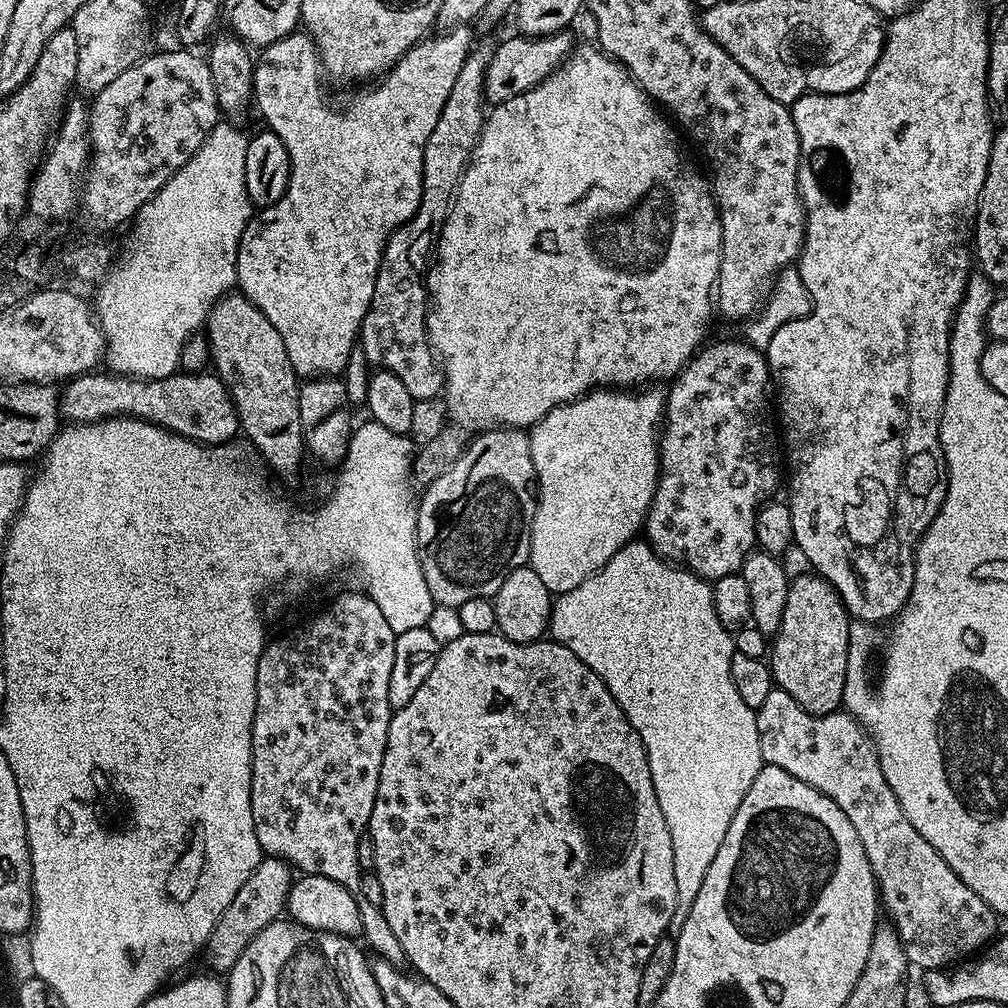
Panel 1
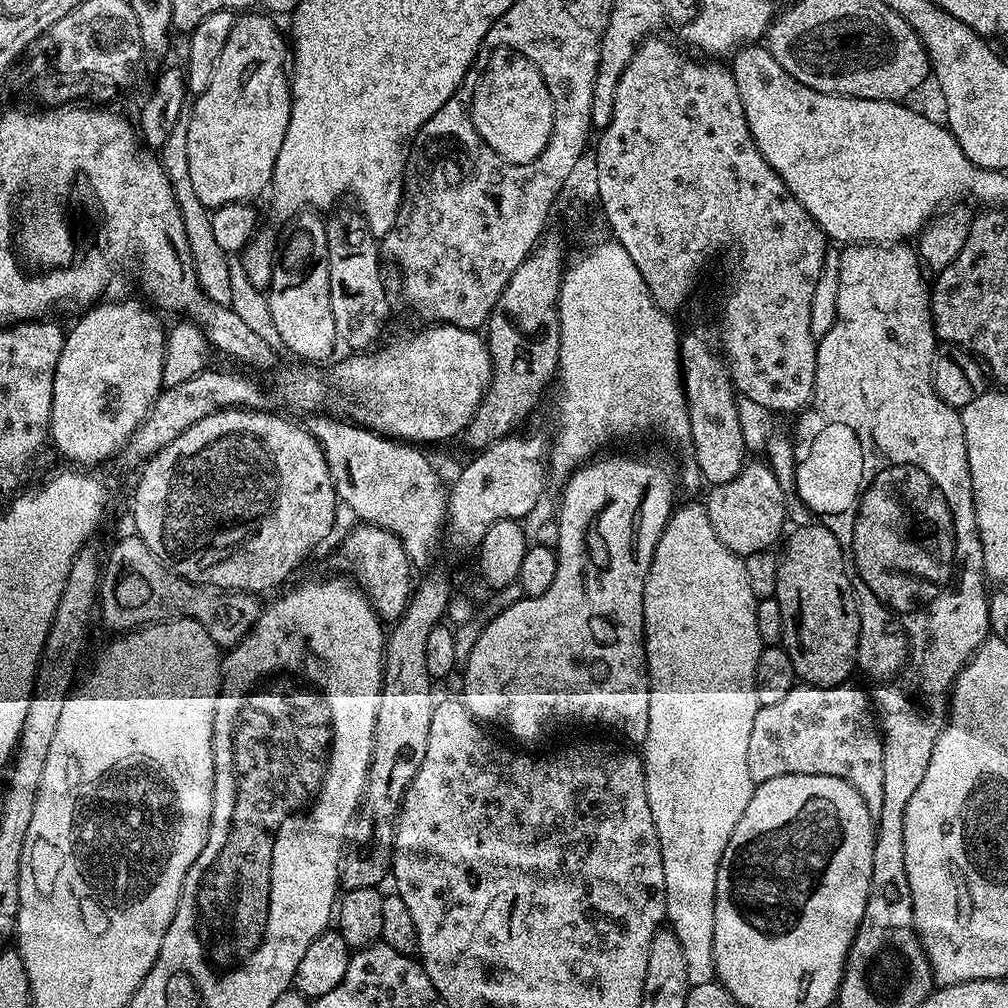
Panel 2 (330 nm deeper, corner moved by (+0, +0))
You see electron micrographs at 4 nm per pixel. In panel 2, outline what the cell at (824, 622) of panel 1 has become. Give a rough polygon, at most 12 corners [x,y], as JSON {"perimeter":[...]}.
{"perimeter":[[819,522],[793,527],[774,597],[803,683],[847,684],[860,605]]}

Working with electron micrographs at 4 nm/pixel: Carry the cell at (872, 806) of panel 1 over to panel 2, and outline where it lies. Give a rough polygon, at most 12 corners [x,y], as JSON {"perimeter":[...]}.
{"perimeter":[[800,682],[750,730],[753,785],[842,778],[882,810],[884,737],[855,683]]}

